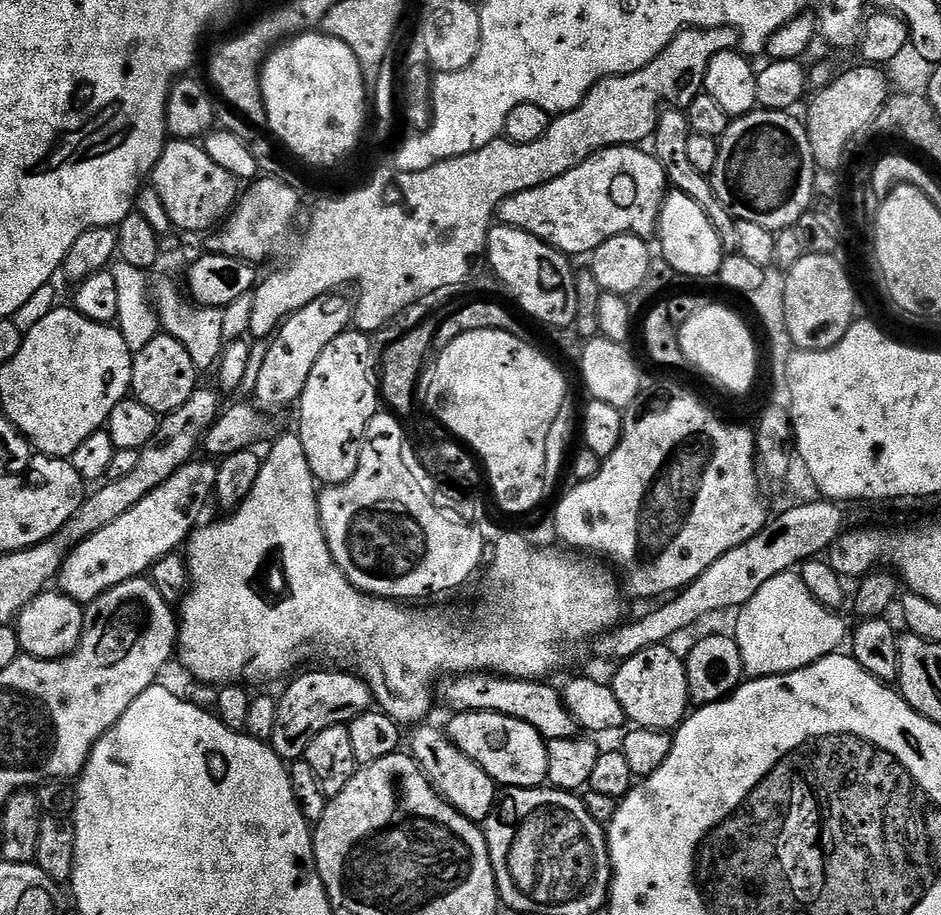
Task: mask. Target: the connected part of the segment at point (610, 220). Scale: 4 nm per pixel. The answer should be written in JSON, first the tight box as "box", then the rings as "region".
{"box":[498,146,669,258],"region":[[[640,146],[603,148],[595,152],[586,162],[574,166],[566,174],[554,178],[537,188],[514,194],[506,198],[498,209],[498,220],[503,227],[517,228],[534,234],[542,242],[557,248],[569,258],[587,257],[596,251],[602,242],[615,236],[656,236],[656,222],[660,216],[660,206],[669,187],[666,174],[651,151],[643,152]]]}

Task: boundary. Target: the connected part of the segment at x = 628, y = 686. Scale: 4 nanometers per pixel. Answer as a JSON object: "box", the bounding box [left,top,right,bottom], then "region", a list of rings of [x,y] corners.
{"box":[610,644,690,733],"region":[[[659,644],[653,648],[642,650],[634,654],[634,658],[623,661],[616,672],[616,677],[610,680],[610,686],[622,706],[625,717],[633,720],[636,728],[650,728],[654,732],[671,733],[684,723],[690,712],[690,701],[688,699],[688,669],[685,661],[680,660],[671,652],[671,647]]]}

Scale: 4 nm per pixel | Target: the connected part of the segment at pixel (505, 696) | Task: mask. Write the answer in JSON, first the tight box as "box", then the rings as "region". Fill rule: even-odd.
{"box":[434,674,582,740],"region":[[[448,674],[435,685],[434,700],[444,708],[449,708],[449,713],[458,712],[493,712],[494,714],[506,714],[510,718],[518,718],[522,722],[534,726],[538,734],[542,734],[545,740],[575,740],[581,735],[582,729],[564,705],[561,693],[556,692],[548,685],[548,682],[535,680],[509,680],[507,676],[494,676],[491,674]]]}

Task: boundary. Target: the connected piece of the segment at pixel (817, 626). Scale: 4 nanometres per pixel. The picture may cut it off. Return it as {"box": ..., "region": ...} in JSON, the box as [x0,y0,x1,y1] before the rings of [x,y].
{"box":[734,571,845,678],"region":[[[795,571],[783,572],[778,574],[778,578],[770,578],[770,582],[765,582],[762,590],[750,598],[743,608],[739,609],[736,620],[736,632],[734,639],[738,650],[742,654],[742,666],[744,667],[745,677],[755,678],[758,676],[781,676],[787,672],[793,672],[799,668],[810,666],[814,662],[821,660],[823,656],[833,655],[840,643],[845,643],[844,620],[833,609],[822,606],[806,590],[806,582]]]}

